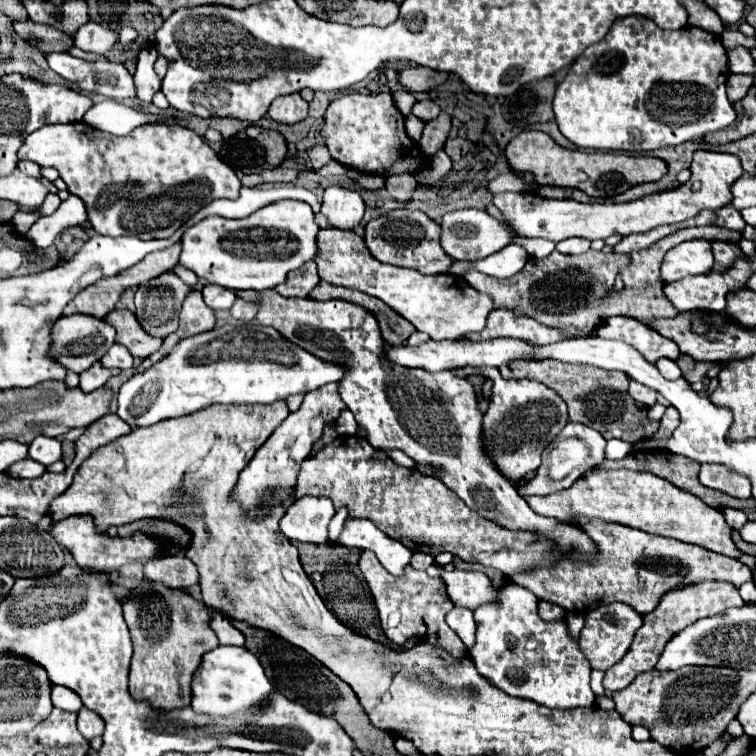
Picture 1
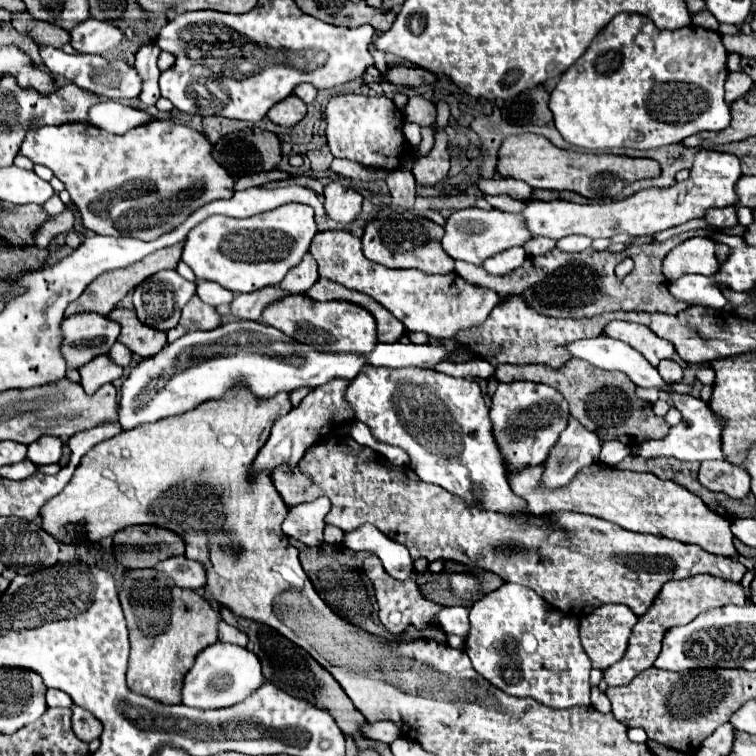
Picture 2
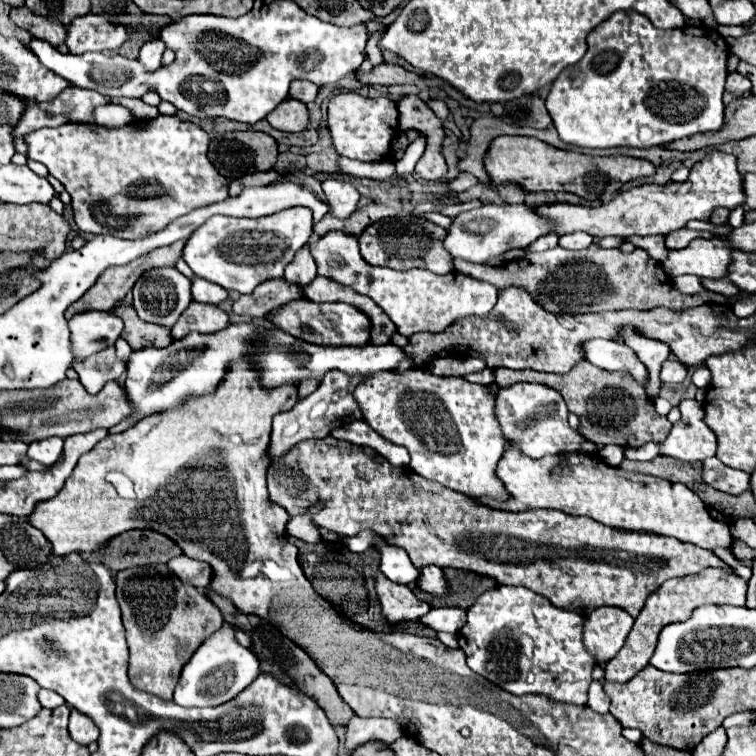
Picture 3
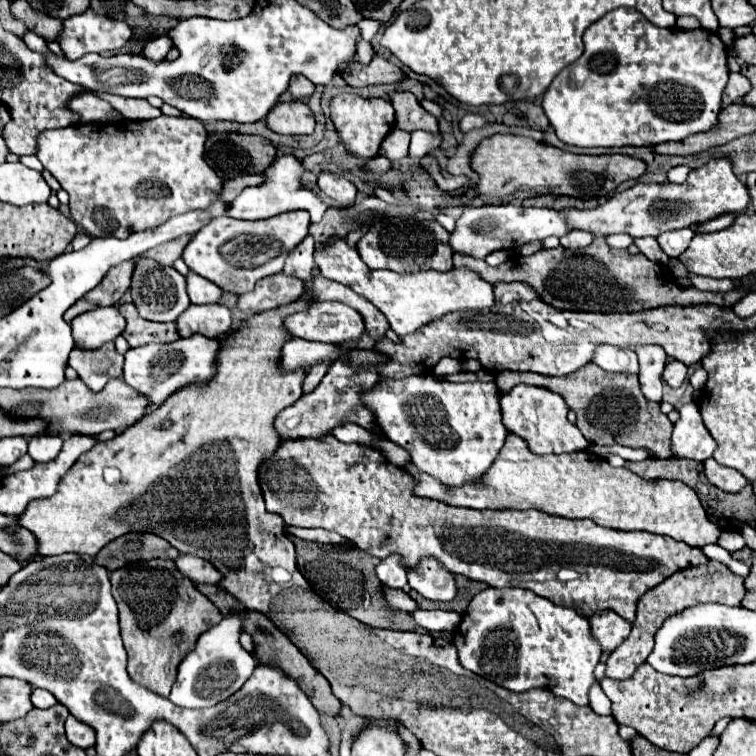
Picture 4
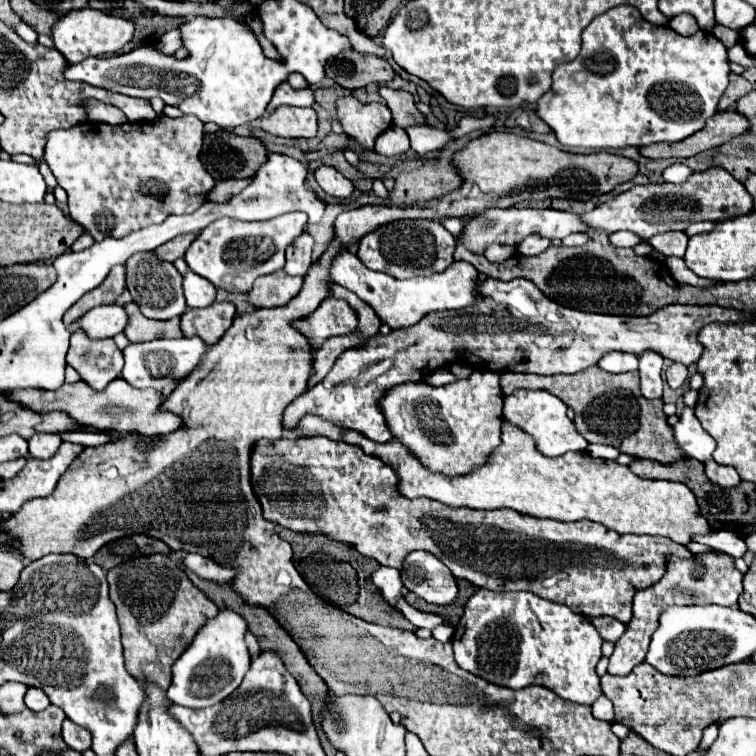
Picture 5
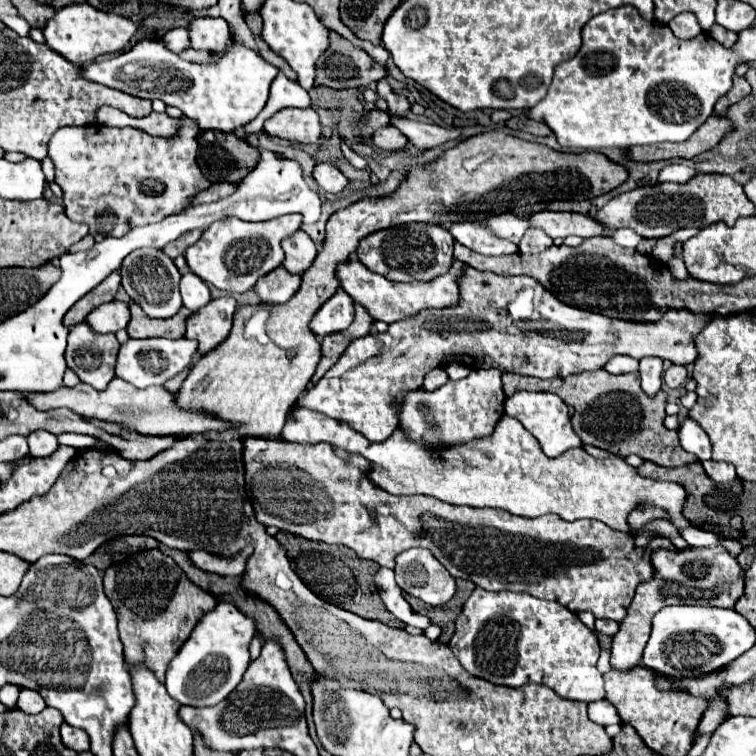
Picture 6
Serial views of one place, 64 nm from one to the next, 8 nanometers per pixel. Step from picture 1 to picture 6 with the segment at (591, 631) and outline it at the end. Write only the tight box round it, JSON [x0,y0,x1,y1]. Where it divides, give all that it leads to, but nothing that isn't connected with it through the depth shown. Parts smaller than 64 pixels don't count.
[596,618,618,636]

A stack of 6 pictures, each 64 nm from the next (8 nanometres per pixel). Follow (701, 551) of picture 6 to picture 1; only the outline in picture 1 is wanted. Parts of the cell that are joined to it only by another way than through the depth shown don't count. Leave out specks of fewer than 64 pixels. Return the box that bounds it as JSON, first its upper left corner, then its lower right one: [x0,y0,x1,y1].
[604,580,744,692]

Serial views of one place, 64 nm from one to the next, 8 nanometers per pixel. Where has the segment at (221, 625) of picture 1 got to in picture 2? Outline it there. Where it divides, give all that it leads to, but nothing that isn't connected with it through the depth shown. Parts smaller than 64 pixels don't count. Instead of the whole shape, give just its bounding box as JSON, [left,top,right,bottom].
[218,620,248,646]

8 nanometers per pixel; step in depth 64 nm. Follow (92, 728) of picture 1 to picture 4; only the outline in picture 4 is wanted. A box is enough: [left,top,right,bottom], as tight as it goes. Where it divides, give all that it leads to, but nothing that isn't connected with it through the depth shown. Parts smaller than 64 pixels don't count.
[66,716,96,748]

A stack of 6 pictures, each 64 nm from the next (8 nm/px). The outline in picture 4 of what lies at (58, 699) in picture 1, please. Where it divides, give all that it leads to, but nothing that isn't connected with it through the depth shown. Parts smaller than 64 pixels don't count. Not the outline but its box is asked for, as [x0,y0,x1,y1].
[32,688,56,708]

